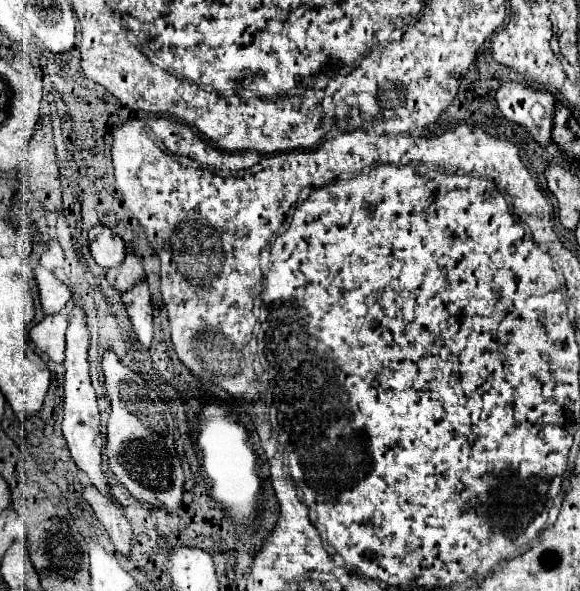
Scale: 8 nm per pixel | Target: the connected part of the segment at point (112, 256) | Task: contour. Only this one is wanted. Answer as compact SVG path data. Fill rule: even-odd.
M104 225L92 227L88 233L88 239L90 239L90 253L102 269L114 269L124 263L126 245L108 227Z

